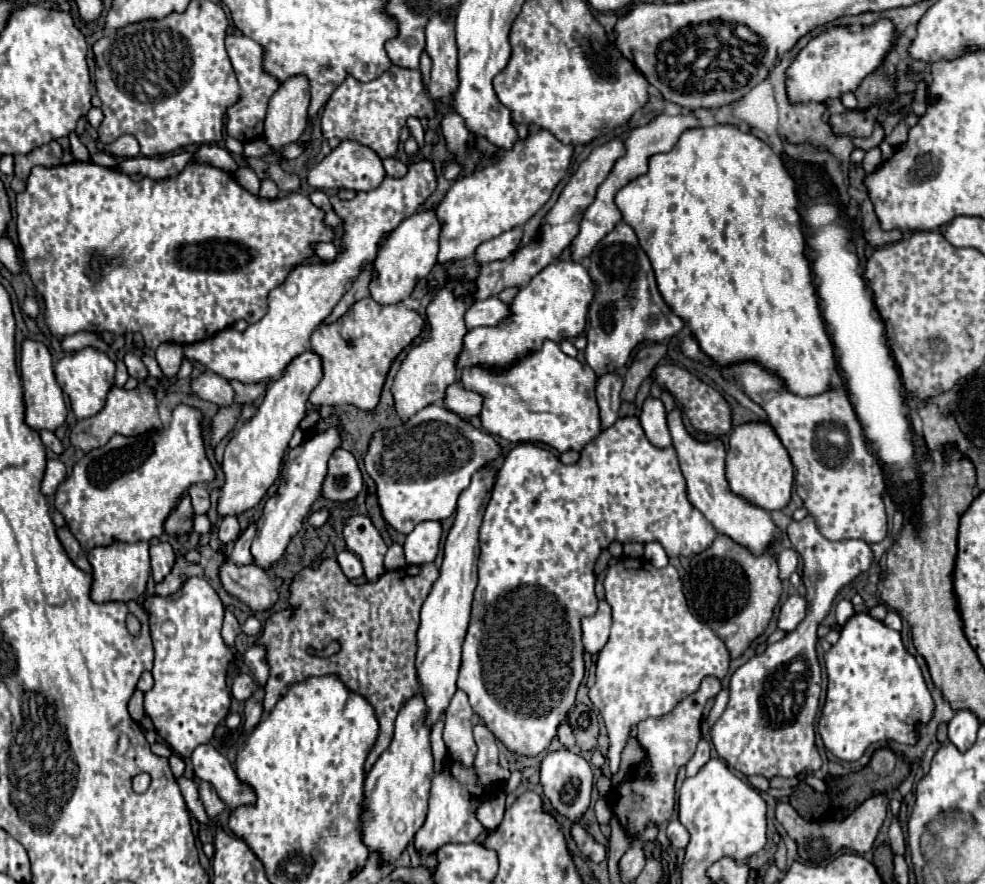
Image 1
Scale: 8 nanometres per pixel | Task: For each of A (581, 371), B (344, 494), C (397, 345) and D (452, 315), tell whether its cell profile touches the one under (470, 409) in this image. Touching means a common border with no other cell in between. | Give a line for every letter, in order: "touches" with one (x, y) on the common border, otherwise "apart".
A: touches (473, 390)
B: apart
C: apart
D: touches (448, 386)

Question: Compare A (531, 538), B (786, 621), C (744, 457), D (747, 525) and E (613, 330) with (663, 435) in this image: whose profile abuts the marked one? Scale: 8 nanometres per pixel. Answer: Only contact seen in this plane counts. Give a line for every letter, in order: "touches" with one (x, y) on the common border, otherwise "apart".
A: touches (648, 438)
B: apart
C: apart
D: touches (669, 430)
E: apart

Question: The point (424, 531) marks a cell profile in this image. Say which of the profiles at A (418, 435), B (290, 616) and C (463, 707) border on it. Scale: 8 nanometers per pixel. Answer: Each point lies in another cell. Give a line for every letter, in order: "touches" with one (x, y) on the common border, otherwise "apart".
A: touches (420, 522)
B: touches (420, 564)
C: apart

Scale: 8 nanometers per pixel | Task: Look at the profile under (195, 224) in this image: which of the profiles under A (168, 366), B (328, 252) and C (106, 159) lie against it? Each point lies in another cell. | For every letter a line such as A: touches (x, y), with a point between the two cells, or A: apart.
A: touches (170, 342)
B: touches (319, 241)
C: touches (102, 165)

